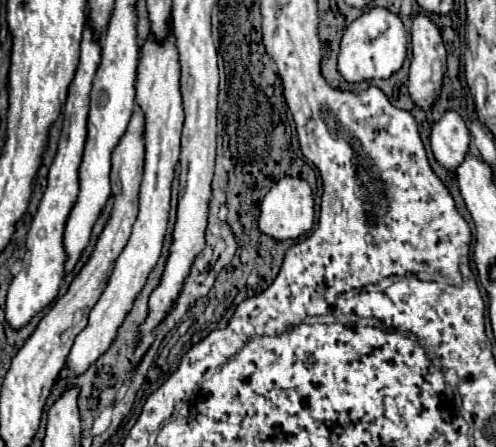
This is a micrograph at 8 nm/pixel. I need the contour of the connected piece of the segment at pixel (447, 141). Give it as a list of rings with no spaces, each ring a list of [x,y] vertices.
[[[446,110],[440,116],[440,120],[432,124],[430,138],[432,138],[432,152],[444,168],[454,170],[464,160],[470,144],[470,134],[458,112]]]

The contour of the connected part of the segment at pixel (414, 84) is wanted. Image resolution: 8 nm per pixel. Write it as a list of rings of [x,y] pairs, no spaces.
[[[426,14],[412,16],[412,64],[410,64],[410,96],[420,108],[430,108],[438,100],[442,78],[446,72],[446,48],[440,30]]]

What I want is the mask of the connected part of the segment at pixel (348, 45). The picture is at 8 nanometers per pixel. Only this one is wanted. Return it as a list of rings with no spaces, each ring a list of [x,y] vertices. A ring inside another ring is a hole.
[[[370,8],[360,18],[356,18],[344,32],[338,56],[338,70],[348,82],[362,82],[372,78],[390,78],[400,70],[406,58],[408,32],[402,20],[386,8]]]

